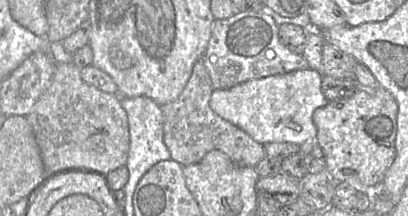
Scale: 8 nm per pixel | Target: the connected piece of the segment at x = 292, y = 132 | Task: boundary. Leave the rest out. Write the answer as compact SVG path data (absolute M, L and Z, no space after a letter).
M309 67L249 80L230 89L213 90L210 107L218 116L239 127L262 145L282 142L301 145L316 138L313 113L329 102L321 89L322 77L320 71Z

